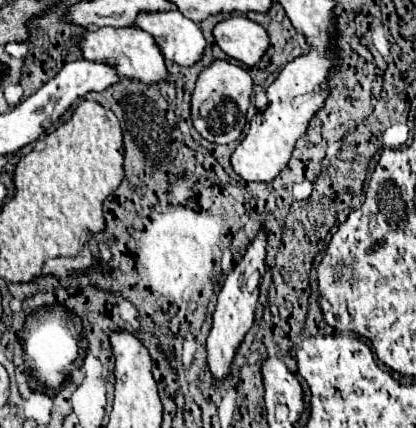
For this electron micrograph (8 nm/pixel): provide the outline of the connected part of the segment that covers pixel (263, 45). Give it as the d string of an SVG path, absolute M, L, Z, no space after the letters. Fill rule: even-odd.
M233 16L219 22L213 36L227 56L243 62L249 68L255 66L269 48L267 30L245 16Z

